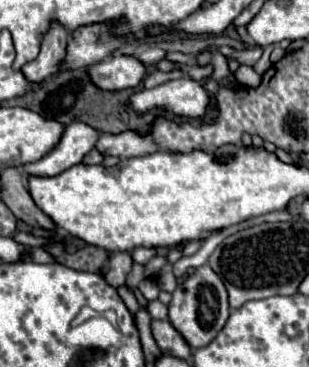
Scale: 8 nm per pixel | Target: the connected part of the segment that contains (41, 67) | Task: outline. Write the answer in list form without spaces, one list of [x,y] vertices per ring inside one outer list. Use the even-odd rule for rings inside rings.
[[[53,22],[51,30],[43,38],[39,56],[33,62],[29,62],[29,64],[25,64],[21,68],[27,82],[41,84],[43,80],[55,76],[59,72],[59,68],[61,68],[61,62],[65,60],[67,42],[69,42],[69,34],[59,24]]]

